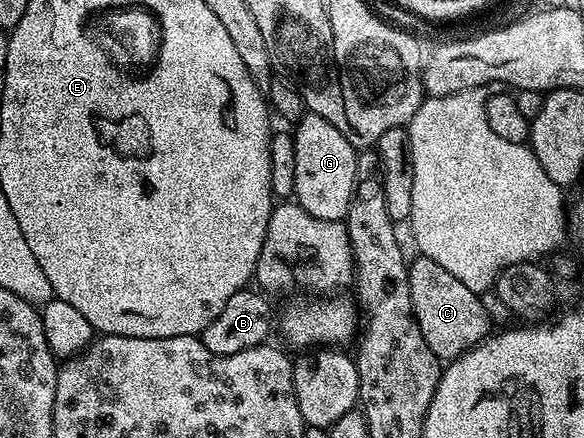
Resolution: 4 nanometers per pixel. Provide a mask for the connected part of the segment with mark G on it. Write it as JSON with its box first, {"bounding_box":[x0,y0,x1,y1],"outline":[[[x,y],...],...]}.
{"bounding_box":[292,111,357,221],"outline":[[[306,111],[296,121],[297,132],[292,133],[295,142],[295,186],[292,195],[296,204],[307,214],[324,220],[344,221],[349,213],[353,187],[357,184],[357,153],[343,134],[327,118],[319,118],[319,114]]]}

